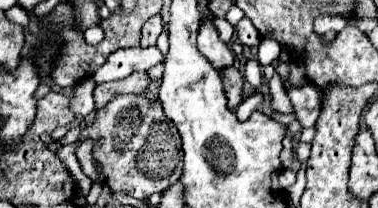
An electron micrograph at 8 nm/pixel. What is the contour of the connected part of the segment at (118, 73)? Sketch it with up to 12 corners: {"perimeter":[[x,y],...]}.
{"perimeter":[[120,48],[96,70],[96,84],[146,72],[162,54],[150,48]]}

